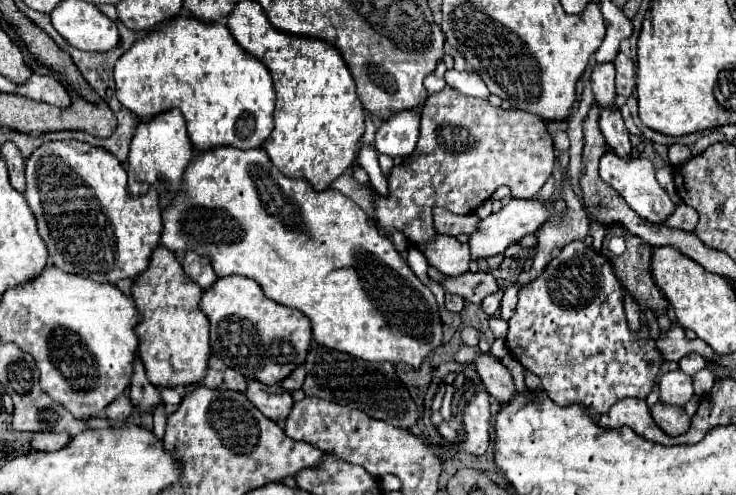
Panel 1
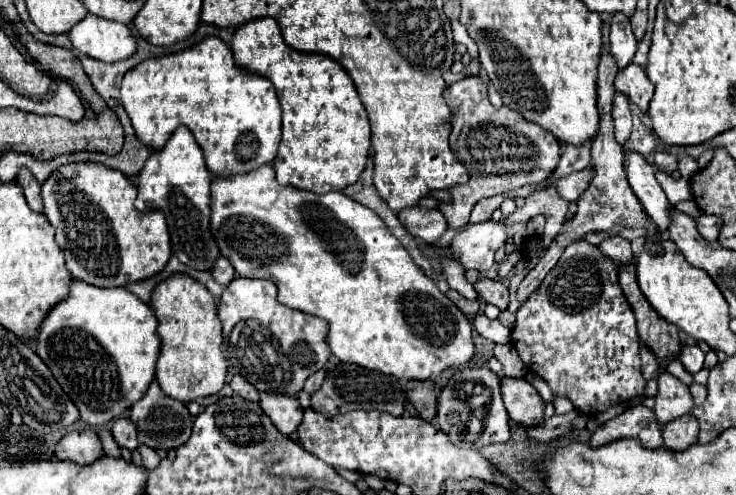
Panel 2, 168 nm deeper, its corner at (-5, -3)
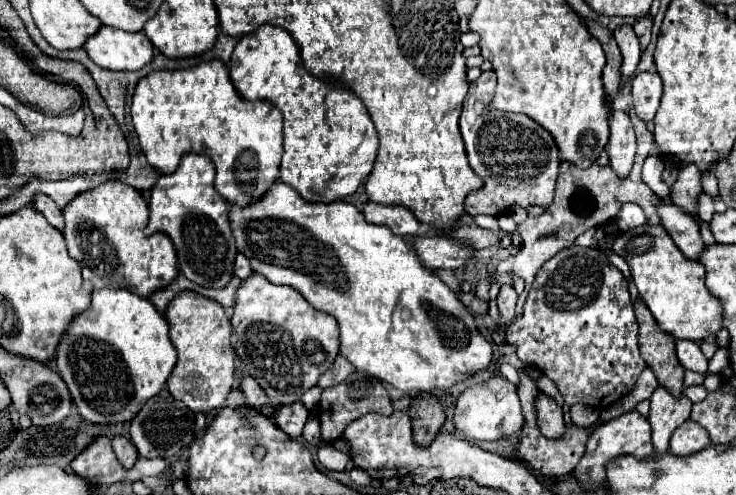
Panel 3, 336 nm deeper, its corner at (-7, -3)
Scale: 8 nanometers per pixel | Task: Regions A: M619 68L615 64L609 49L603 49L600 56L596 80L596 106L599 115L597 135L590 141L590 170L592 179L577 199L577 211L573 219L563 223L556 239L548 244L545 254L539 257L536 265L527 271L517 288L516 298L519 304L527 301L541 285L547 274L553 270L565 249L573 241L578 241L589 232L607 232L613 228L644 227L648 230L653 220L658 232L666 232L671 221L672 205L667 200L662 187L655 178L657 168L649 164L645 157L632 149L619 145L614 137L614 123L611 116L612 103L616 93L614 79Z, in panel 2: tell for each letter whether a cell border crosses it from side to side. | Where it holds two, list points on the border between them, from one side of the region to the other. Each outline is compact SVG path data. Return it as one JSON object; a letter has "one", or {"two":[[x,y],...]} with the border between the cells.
{"A":{"two":[[625,148],[623,167],[626,181],[651,219]]}}

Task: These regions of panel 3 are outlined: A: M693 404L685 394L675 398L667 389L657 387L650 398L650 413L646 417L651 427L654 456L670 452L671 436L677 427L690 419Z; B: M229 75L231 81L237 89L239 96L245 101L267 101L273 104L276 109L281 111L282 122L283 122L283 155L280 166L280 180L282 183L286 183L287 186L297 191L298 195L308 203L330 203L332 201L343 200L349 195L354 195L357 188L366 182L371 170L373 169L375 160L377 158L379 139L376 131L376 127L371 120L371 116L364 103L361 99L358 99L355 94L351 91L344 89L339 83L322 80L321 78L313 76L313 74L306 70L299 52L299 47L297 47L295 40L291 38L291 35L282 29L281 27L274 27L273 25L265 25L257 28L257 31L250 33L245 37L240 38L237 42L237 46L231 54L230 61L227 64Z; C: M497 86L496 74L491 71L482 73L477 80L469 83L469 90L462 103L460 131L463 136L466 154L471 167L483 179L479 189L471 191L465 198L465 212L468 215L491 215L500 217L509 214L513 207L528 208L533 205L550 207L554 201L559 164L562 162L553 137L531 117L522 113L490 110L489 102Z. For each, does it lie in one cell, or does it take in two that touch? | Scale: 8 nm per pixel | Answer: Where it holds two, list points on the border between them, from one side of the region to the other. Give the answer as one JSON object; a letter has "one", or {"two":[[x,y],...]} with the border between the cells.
{"A":"one","B":"one","C":"one"}

